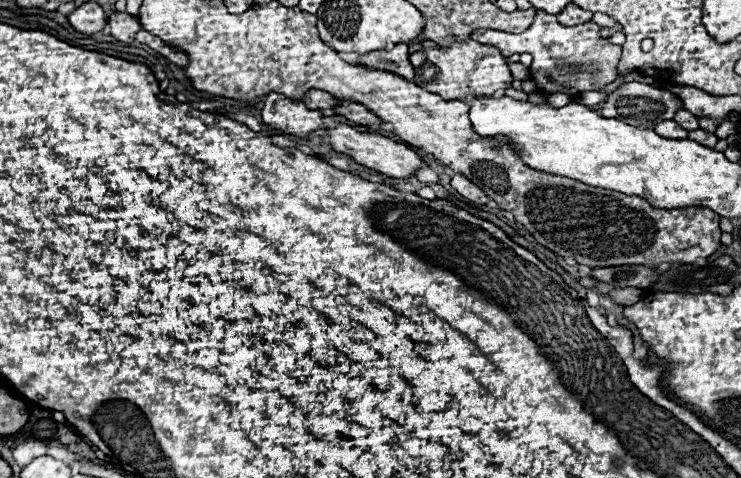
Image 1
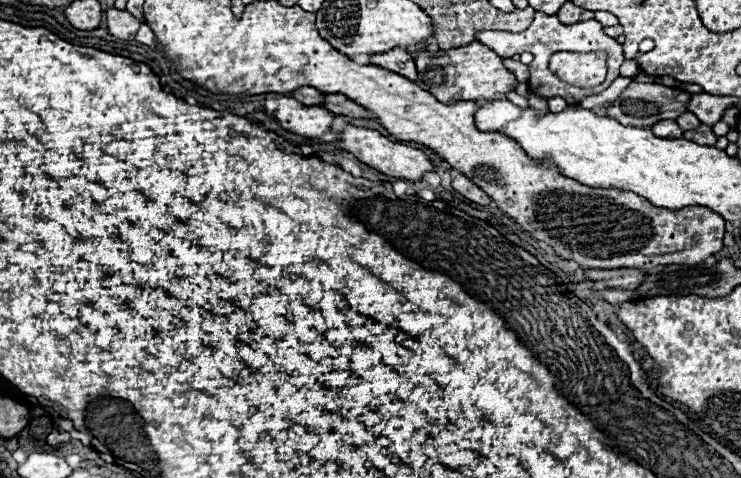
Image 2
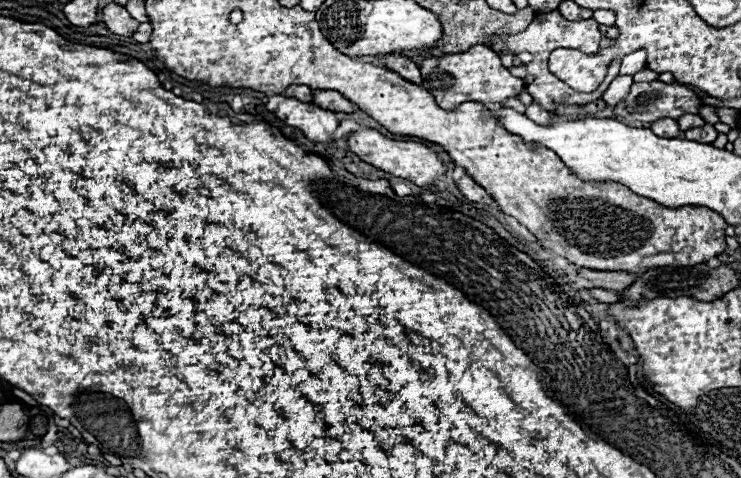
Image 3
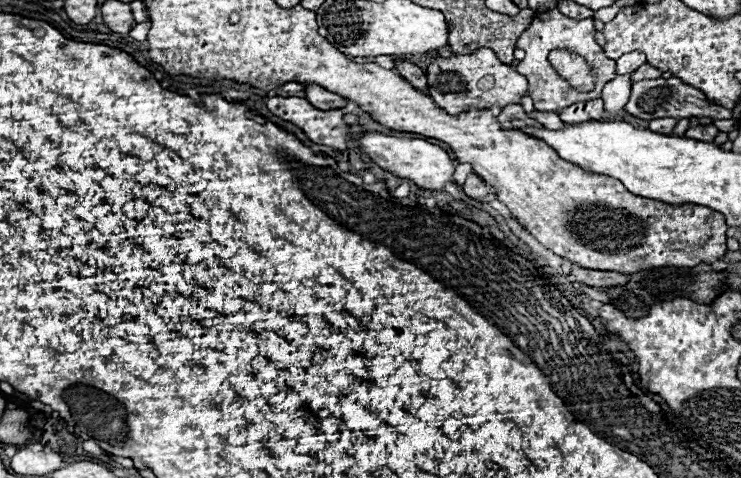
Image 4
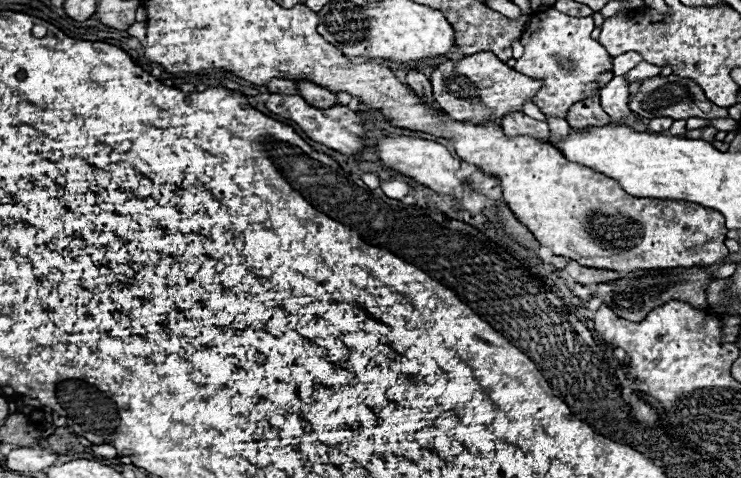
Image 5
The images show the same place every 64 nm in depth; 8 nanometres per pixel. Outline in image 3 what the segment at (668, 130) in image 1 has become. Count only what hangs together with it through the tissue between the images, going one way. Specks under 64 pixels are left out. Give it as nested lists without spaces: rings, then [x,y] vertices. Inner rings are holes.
[[[670,118],[656,120],[656,122],[652,122],[650,128],[652,128],[652,132],[656,136],[664,136],[664,138],[676,138],[676,136],[680,136],[680,130],[678,130],[676,120],[670,120]]]

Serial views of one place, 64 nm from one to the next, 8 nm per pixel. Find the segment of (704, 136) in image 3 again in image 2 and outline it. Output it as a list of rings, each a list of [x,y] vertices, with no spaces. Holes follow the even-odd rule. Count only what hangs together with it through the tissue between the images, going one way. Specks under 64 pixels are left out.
[[[702,124],[702,126],[694,128],[694,130],[684,132],[684,138],[686,138],[686,140],[694,140],[694,142],[698,142],[698,144],[710,144],[710,146],[714,146],[716,140],[718,140],[718,136],[716,136],[716,134],[712,132],[712,128],[706,126],[706,124]]]

